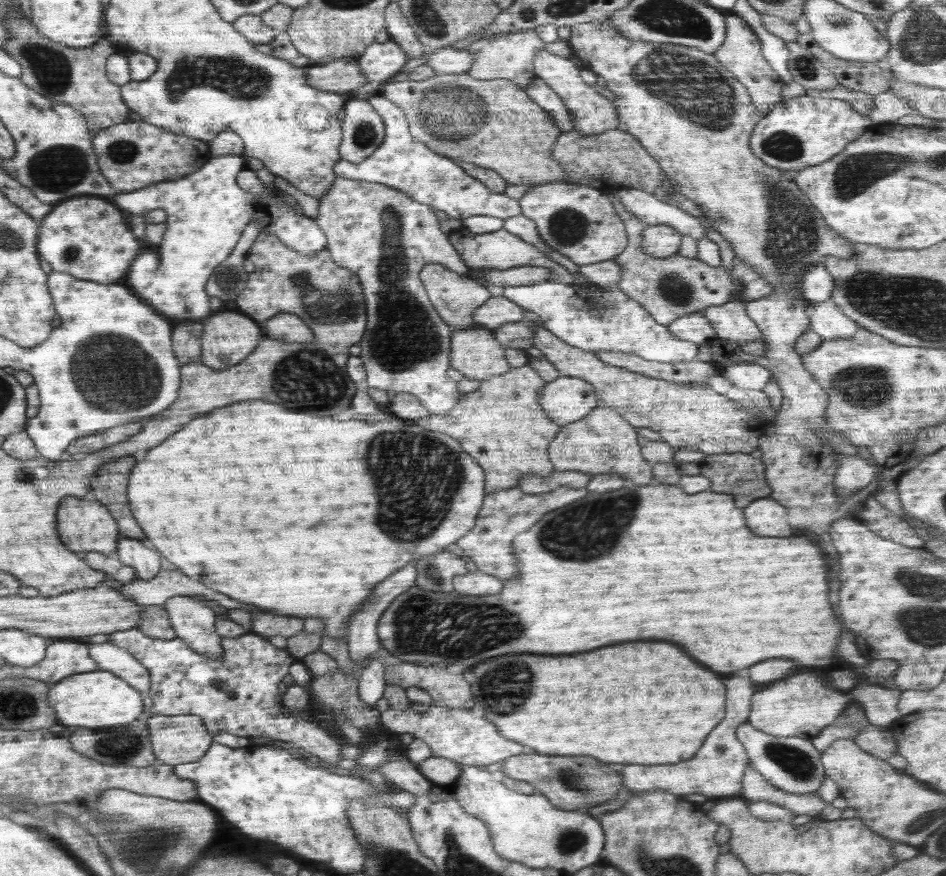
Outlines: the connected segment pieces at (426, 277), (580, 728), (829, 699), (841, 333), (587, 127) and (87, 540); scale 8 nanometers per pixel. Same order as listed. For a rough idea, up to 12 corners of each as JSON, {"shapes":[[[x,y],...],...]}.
{"shapes":[[[427,264],[419,273],[436,312],[452,330],[472,328],[491,297],[480,283]],[[668,642],[399,662],[386,685],[478,710],[544,755],[692,758],[716,674]],[[818,672],[757,687],[748,723],[811,740],[852,692]],[[832,299],[812,303],[808,318],[823,342],[860,329]],[[538,51],[534,74],[574,113],[574,131],[618,128],[614,102],[580,77],[582,65]],[[92,497],[66,498],[57,528],[72,552],[116,553],[117,519]]]}

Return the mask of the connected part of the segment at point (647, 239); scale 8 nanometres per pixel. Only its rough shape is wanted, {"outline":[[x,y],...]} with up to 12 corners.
{"outline":[[645,227],[641,248],[658,258],[678,252],[683,236],[672,227]]}

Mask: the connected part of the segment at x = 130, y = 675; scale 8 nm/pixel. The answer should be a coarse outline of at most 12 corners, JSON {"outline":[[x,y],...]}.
{"outline":[[89,644],[98,670],[145,694],[148,669],[126,649]]}

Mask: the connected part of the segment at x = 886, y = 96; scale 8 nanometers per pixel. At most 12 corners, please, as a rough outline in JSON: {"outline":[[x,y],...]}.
{"outline":[[889,89],[868,110],[872,127],[897,124],[915,114],[908,100]]}

